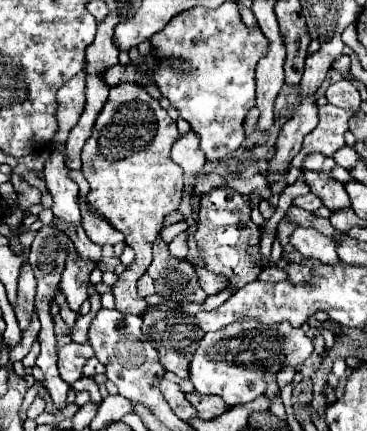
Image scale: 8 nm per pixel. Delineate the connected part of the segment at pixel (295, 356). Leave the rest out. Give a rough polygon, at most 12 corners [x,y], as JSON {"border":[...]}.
{"border":[[240,317],[202,337],[198,393],[244,405],[266,373],[298,371],[312,339],[290,321]]}

